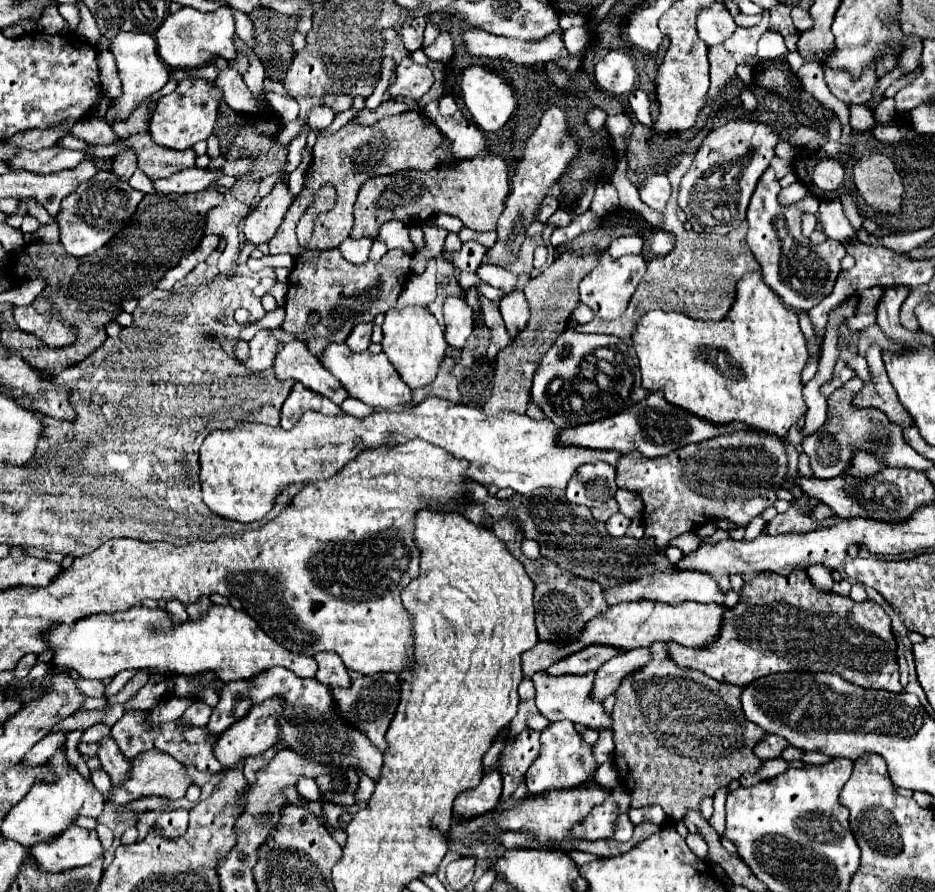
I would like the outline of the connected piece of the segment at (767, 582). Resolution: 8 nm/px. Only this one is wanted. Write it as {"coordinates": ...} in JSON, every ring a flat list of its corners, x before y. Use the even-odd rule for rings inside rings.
{"coordinates":[[805,571,787,577,759,573,745,583,739,605,729,609,721,629,721,639,709,651,687,649,669,643,673,659,683,667,693,667,705,675,731,683,749,685,759,677,779,671,829,671,859,687,901,693,897,651,885,611,873,603,855,603,813,587]]}

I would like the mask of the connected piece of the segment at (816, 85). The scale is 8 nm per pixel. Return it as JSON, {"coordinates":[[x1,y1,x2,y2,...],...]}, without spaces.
{"coordinates":[[805,63,799,71,797,71,797,77,803,85,805,91,809,91,823,107,831,109,839,119,841,119,842,136,841,143,848,145,852,136,852,128,849,124,849,105,839,101,827,87,825,83,825,73,823,73,823,67,821,63]]}

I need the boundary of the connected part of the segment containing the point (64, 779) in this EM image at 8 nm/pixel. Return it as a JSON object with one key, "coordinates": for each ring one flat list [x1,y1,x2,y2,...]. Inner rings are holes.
{"coordinates":[[61,747,47,763,55,765,57,783,37,783,37,787,33,787,33,791,29,791,29,795,25,795,25,799,9,811,9,815,3,819,1,825,1,835,5,839,13,839,27,849,31,849,41,841,51,843,55,837,63,835,75,823,77,817,81,815,99,817,105,807,105,799,93,787,93,783,85,781,85,777,75,767,69,765,65,747]]}

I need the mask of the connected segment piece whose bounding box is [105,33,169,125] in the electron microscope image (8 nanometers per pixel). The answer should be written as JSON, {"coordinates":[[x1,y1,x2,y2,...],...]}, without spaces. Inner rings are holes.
{"coordinates":[[119,33,113,39,111,51,117,59,119,77,123,81,123,95,117,99,117,103,109,111,109,115,105,115,105,121,109,125,115,123,113,121,115,115,119,119,125,119,137,107,137,103,141,103,143,99,147,99,155,91,159,91,169,81,169,67,165,67,165,63,161,63,161,57,157,55,157,47,153,43,153,35,149,35,149,33]]}

